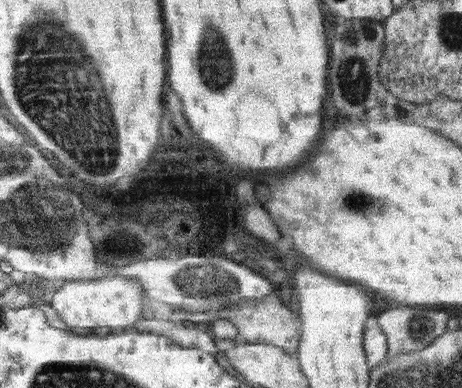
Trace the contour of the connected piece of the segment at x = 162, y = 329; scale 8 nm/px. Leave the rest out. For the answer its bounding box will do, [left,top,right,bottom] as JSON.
[142,322,218,356]

